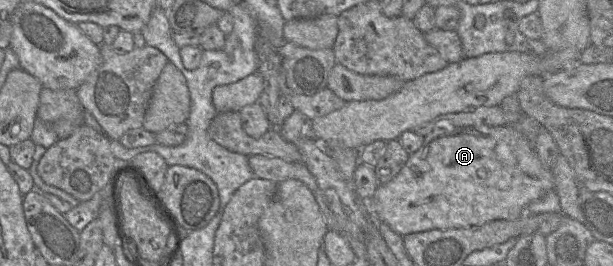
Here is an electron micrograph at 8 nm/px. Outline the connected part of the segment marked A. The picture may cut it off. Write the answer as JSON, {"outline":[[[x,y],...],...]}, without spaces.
{"outline":[[[438,121],[424,136],[422,146],[409,155],[400,172],[388,183],[378,185],[369,205],[379,221],[404,237],[428,230],[470,228],[494,220],[514,220],[526,213],[531,202],[551,190],[555,190],[551,170],[542,164],[533,146],[515,126],[456,127],[450,121]]]}

